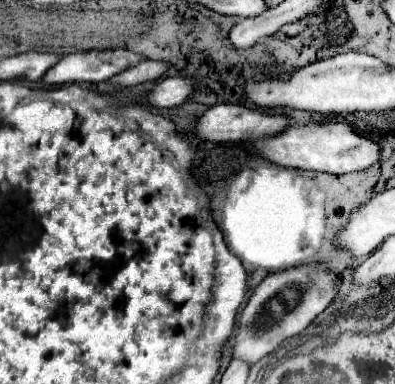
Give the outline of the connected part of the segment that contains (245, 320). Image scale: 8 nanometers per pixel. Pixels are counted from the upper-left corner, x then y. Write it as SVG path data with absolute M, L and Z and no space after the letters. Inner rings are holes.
M298 266L284 272L268 274L258 288L252 292L250 300L240 312L240 324L234 330L232 358L242 358L242 362L256 364L274 348L278 348L286 338L300 334L336 294L334 276L316 266Z

